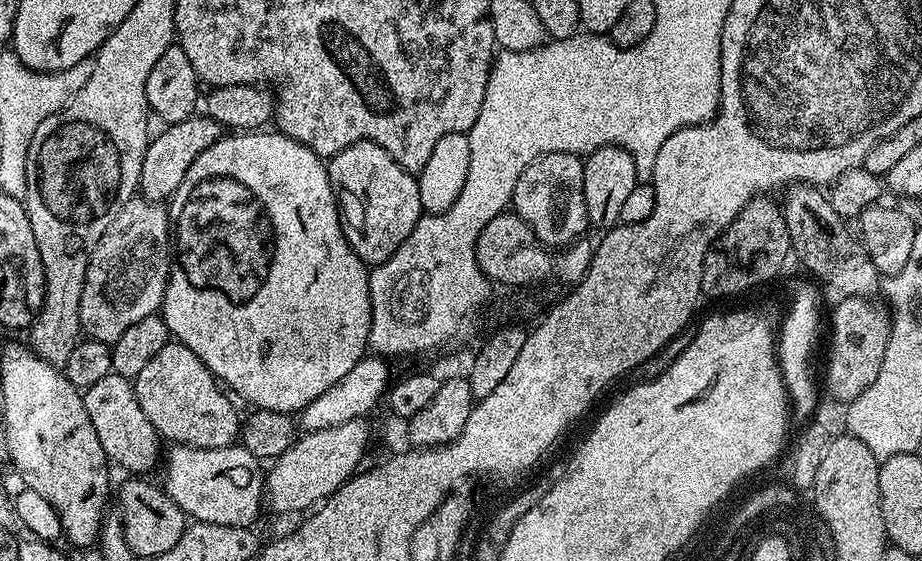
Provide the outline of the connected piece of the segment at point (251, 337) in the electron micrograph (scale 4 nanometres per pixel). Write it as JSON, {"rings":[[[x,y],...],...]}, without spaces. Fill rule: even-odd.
{"rings":[[[244,130],[239,134],[221,135],[218,142],[214,142],[214,146],[210,146],[206,150],[202,150],[202,154],[198,154],[198,158],[194,158],[194,166],[190,166],[190,170],[186,170],[186,178],[182,178],[182,186],[178,186],[178,190],[167,201],[168,222],[170,225],[170,240],[174,245],[174,260],[180,263],[180,268],[173,267],[170,272],[170,279],[166,282],[166,290],[164,291],[164,302],[162,305],[162,315],[169,333],[179,343],[184,344],[190,350],[194,350],[194,354],[198,354],[198,358],[202,358],[202,362],[209,368],[216,377],[217,381],[229,393],[241,396],[246,403],[252,404],[253,409],[265,408],[266,410],[278,410],[279,412],[287,412],[289,414],[298,414],[310,402],[314,402],[314,398],[318,398],[318,394],[326,394],[326,390],[330,390],[330,386],[334,386],[334,382],[338,382],[342,378],[346,378],[346,374],[350,374],[350,370],[354,370],[354,366],[358,366],[360,359],[369,351],[368,335],[370,334],[370,322],[372,321],[372,307],[370,306],[370,286],[368,285],[369,269],[358,258],[358,254],[354,254],[354,250],[350,246],[350,242],[344,237],[344,225],[340,219],[340,209],[336,202],[336,195],[332,193],[332,183],[328,177],[327,163],[318,155],[314,154],[314,150],[310,150],[306,146],[302,146],[302,142],[298,142],[294,138],[285,136],[279,130]]]}

